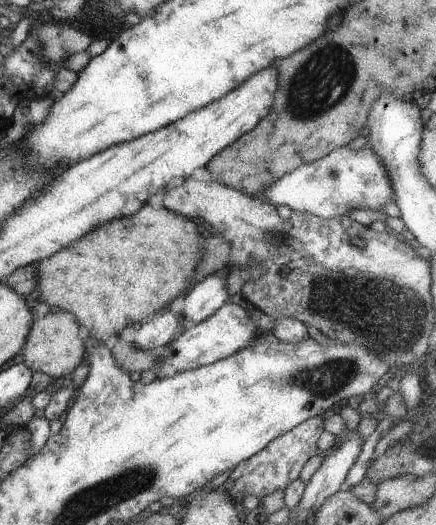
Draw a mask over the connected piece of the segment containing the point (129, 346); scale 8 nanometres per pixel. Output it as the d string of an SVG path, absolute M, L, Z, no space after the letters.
M117 338L113 342L113 358L117 362L117 366L125 372L143 372L151 368L157 367L157 354L152 350L145 352L135 348L132 343L128 343L123 339Z

